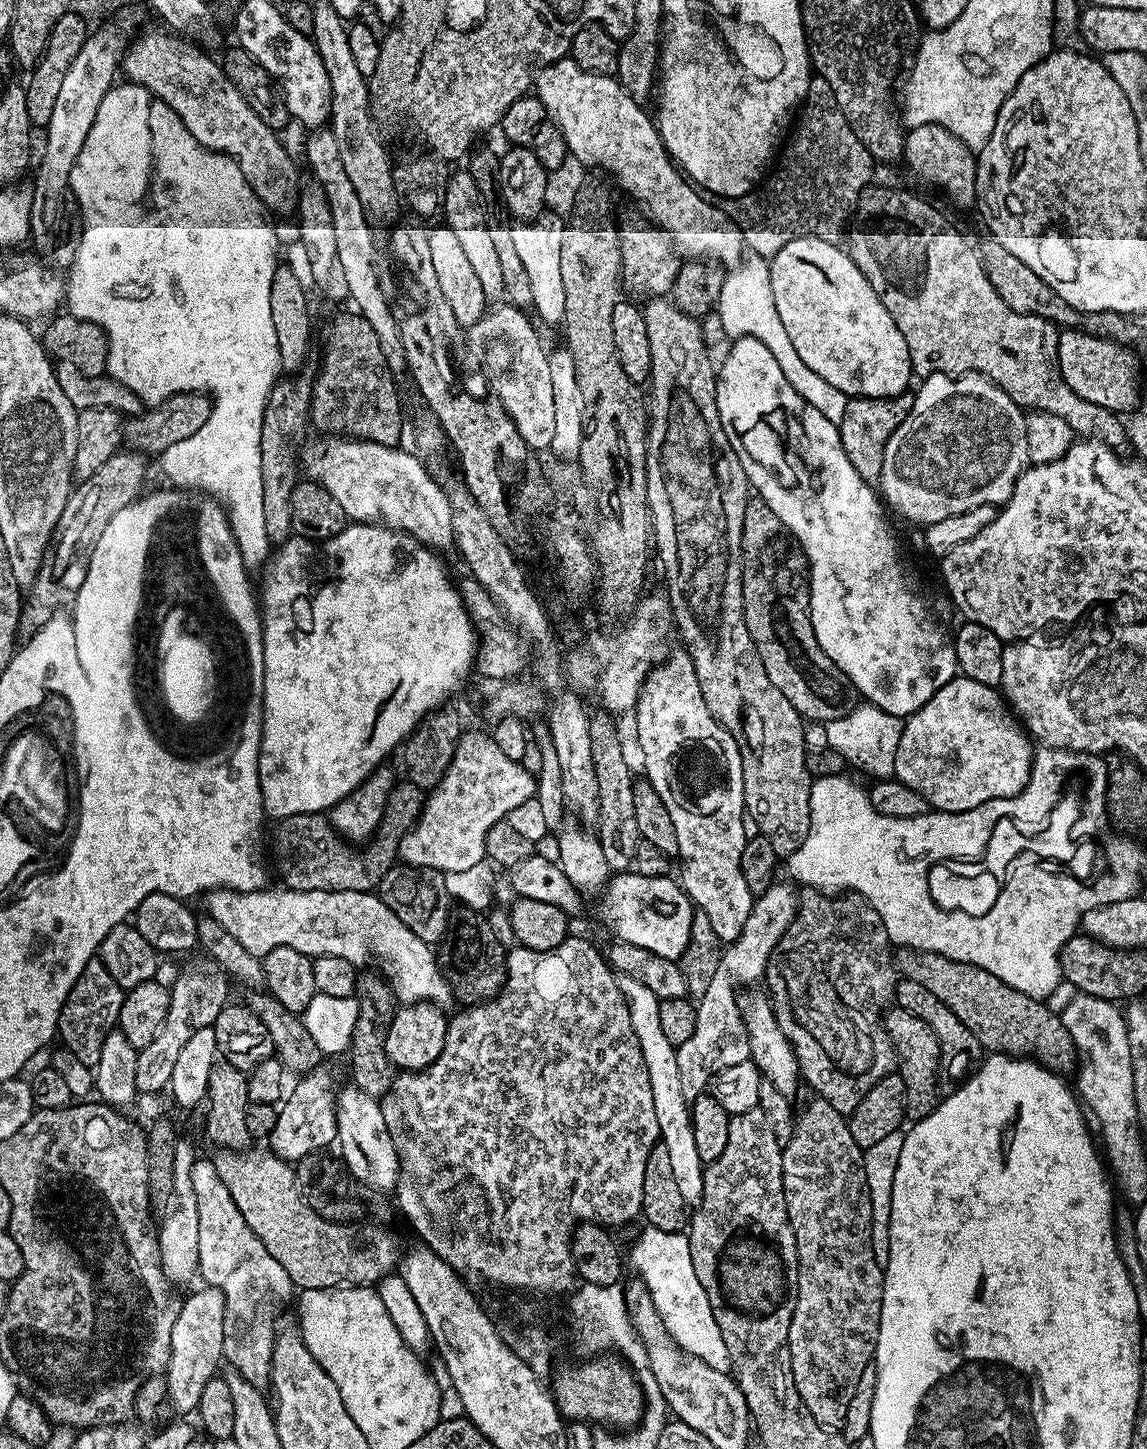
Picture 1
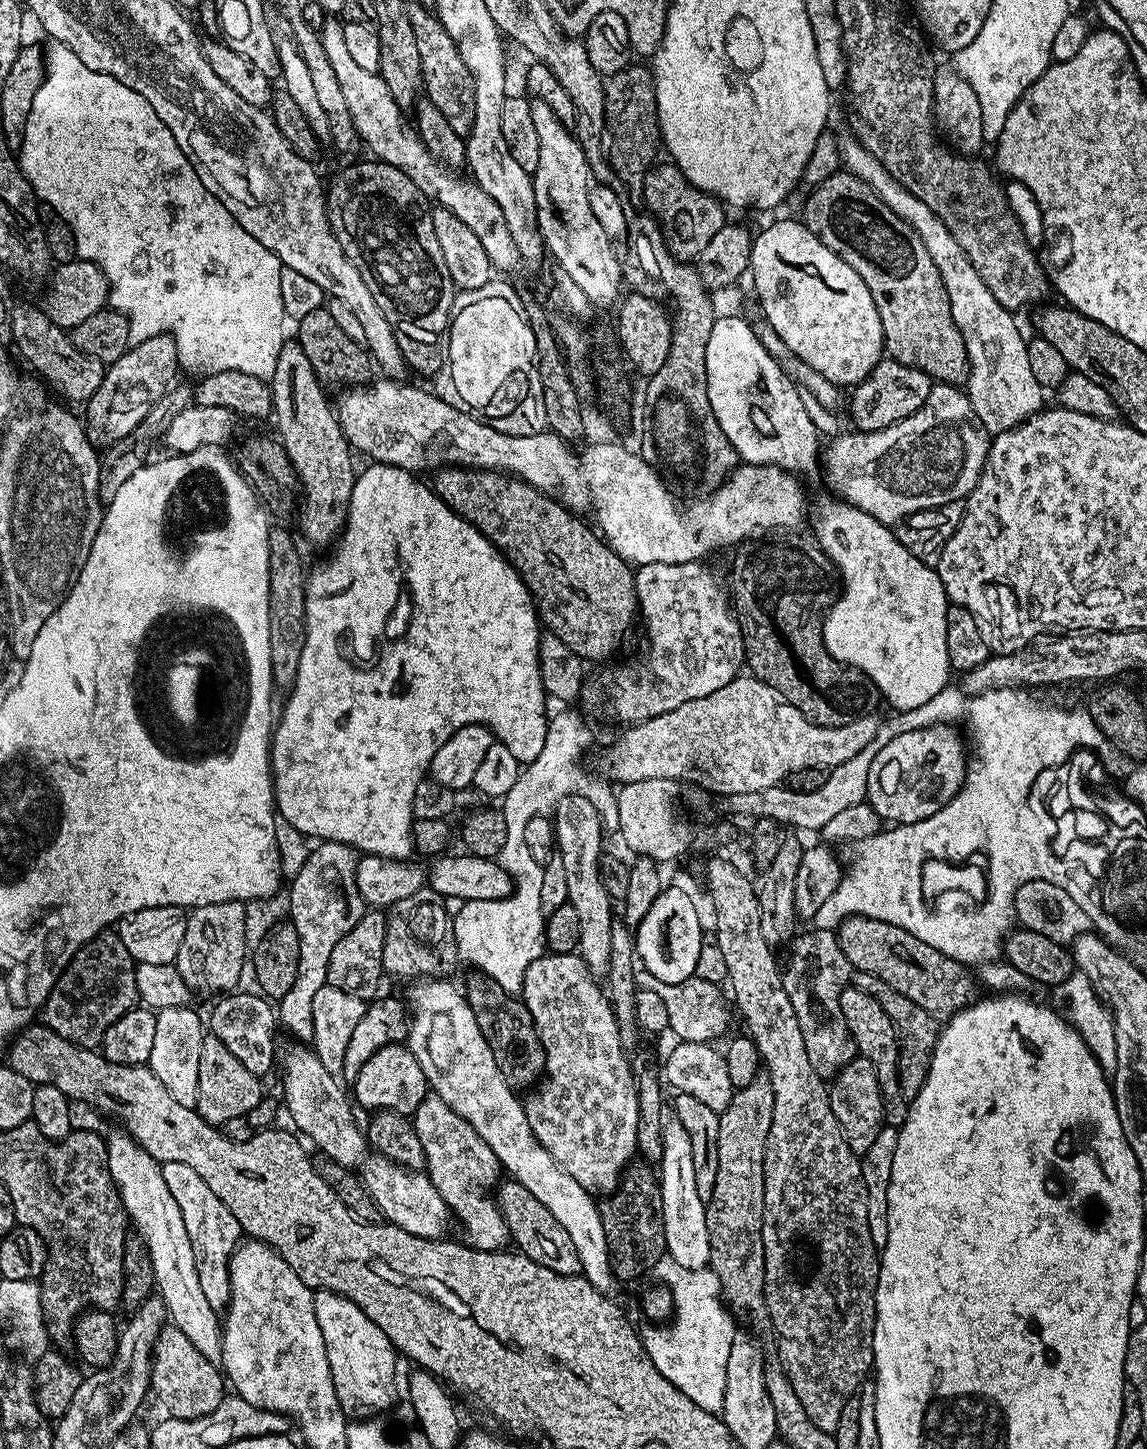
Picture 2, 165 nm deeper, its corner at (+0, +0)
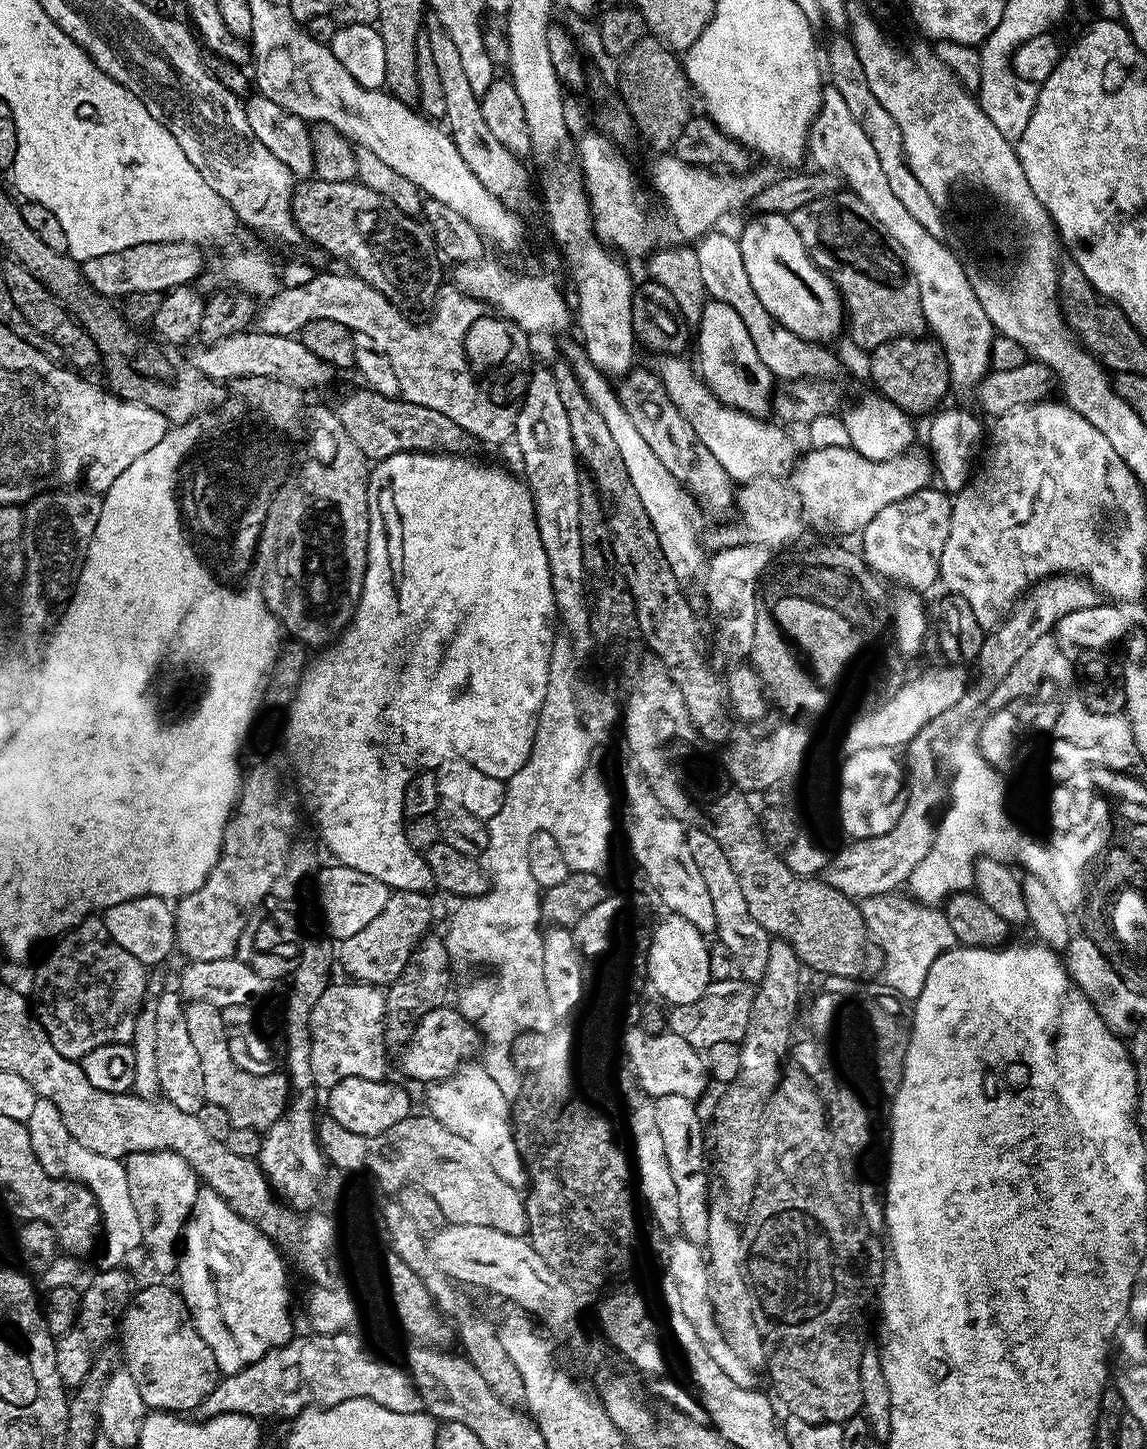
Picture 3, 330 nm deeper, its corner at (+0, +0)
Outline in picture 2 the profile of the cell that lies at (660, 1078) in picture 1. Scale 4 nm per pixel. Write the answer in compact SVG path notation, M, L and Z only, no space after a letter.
M675 1114L663 1117L662 1158L658 1163L660 1197L666 1252L680 1268L706 1268L710 1264L710 1230L706 1226L706 1201L698 1194L694 1182L694 1157L690 1151L690 1134Z

